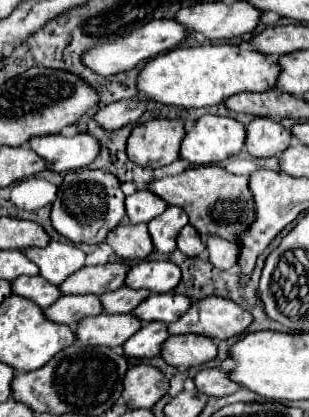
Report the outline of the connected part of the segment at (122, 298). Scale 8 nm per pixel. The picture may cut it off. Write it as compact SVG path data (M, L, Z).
M118 288L114 292L106 292L100 296L100 302L104 306L104 312L108 314L124 314L124 312L132 312L132 308L136 308L144 298L148 298L150 292L146 290L132 290L132 288Z

